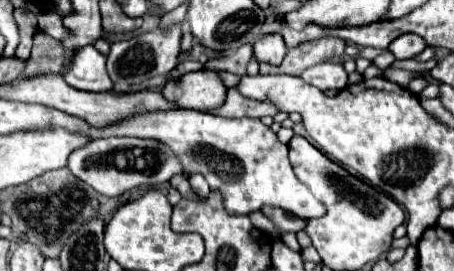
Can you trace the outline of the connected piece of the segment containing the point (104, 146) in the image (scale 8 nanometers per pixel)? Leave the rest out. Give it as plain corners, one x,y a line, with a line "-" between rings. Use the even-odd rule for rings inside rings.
101,138
101,140
91,140
91,144
87,148
81,148
79,152
71,154
69,166
67,166
79,180
83,180
85,184
93,186
97,192
105,194
105,196
121,196
123,192
137,188
137,186
155,186
155,184
163,184
169,182
173,176
183,172
183,166
179,162
179,158
173,154
173,150
157,140
143,140
143,138
-
115,150
125,150
125,168
119,168
117,164
109,164
103,162
111,152

